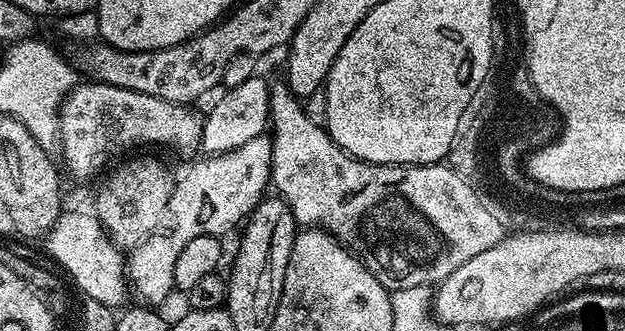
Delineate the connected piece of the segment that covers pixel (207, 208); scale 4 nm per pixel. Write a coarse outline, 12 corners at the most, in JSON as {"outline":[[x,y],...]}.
{"outline":[[272,138],[201,156],[178,180],[176,229],[130,249],[145,306],[174,293],[174,263],[198,235],[235,230],[272,176]]}

